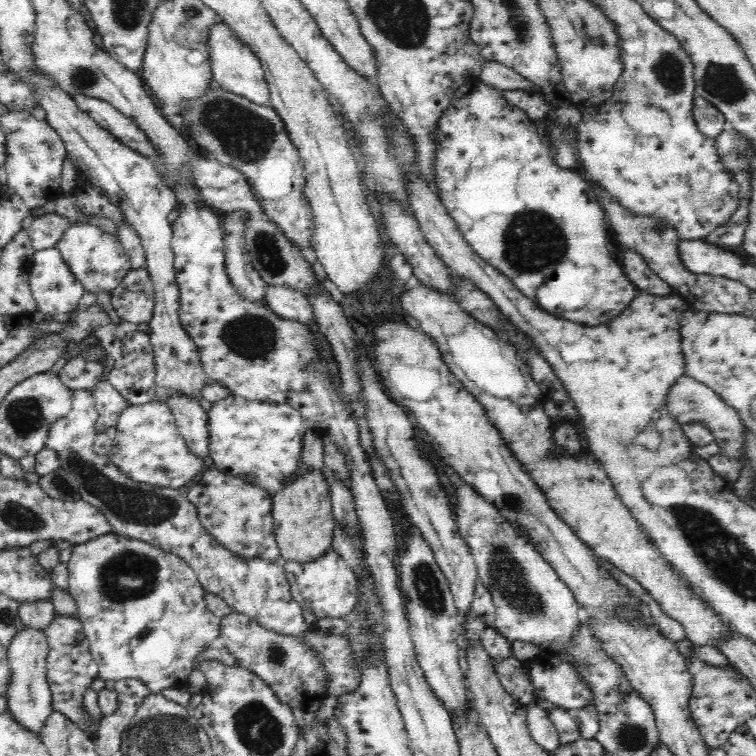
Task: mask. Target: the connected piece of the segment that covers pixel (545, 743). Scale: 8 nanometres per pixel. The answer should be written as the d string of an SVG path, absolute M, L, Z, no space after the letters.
M532 701L527 706L527 727L531 737L544 750L553 753L560 745L559 734L549 719L549 712Z

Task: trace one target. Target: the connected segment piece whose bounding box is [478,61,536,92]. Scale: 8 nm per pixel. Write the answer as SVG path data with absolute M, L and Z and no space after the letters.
M486 61L482 65L482 72L478 78L482 80L482 83L502 91L532 90L536 92L536 87L521 74L496 61Z

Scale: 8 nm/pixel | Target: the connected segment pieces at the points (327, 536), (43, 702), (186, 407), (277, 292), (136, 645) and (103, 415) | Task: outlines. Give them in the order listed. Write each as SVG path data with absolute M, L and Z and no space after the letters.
M322 469L298 472L296 480L285 484L272 494L272 514L275 524L275 538L281 551L282 562L314 562L331 548L336 528L333 504L330 496L330 483L326 481Z
M25 628L16 633L7 646L7 659L11 670L10 686L4 694L9 711L14 719L24 725L28 731L39 736L45 720L53 711L53 697L47 677L47 656L49 644L47 636L42 630Z
M173 392L165 403L175 416L188 448L202 459L209 455L208 413L198 401L182 392Z
M267 284L265 304L276 314L301 322L310 328L317 326L314 310L308 296L299 290L292 290L287 286L272 286Z
M114 532L96 537L94 540L88 540L86 543L74 545L72 557L66 565L69 571L68 576L68 594L74 598L77 604L80 621L85 631L85 638L89 642L91 657L99 666L99 678L103 681L120 681L126 678L137 678L144 685L148 686L151 694L159 694L168 688L185 689L187 687L187 678L194 667L194 658L200 652L206 650L211 642L214 642L220 636L221 619L216 617L205 605L204 588L196 577L192 568L184 563L175 554L165 552L155 548L143 540L134 540L122 535L116 535Z
M108 379L101 380L95 386L93 397L95 398L95 407L99 414L95 426L96 432L112 433L118 422L118 416L130 404L120 394L120 391L112 386Z

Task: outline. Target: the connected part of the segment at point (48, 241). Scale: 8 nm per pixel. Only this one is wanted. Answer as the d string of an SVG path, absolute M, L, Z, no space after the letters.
M46 214L40 218L35 218L27 233L35 250L44 250L45 248L56 247L58 240L64 234L64 230L71 224L60 214Z

